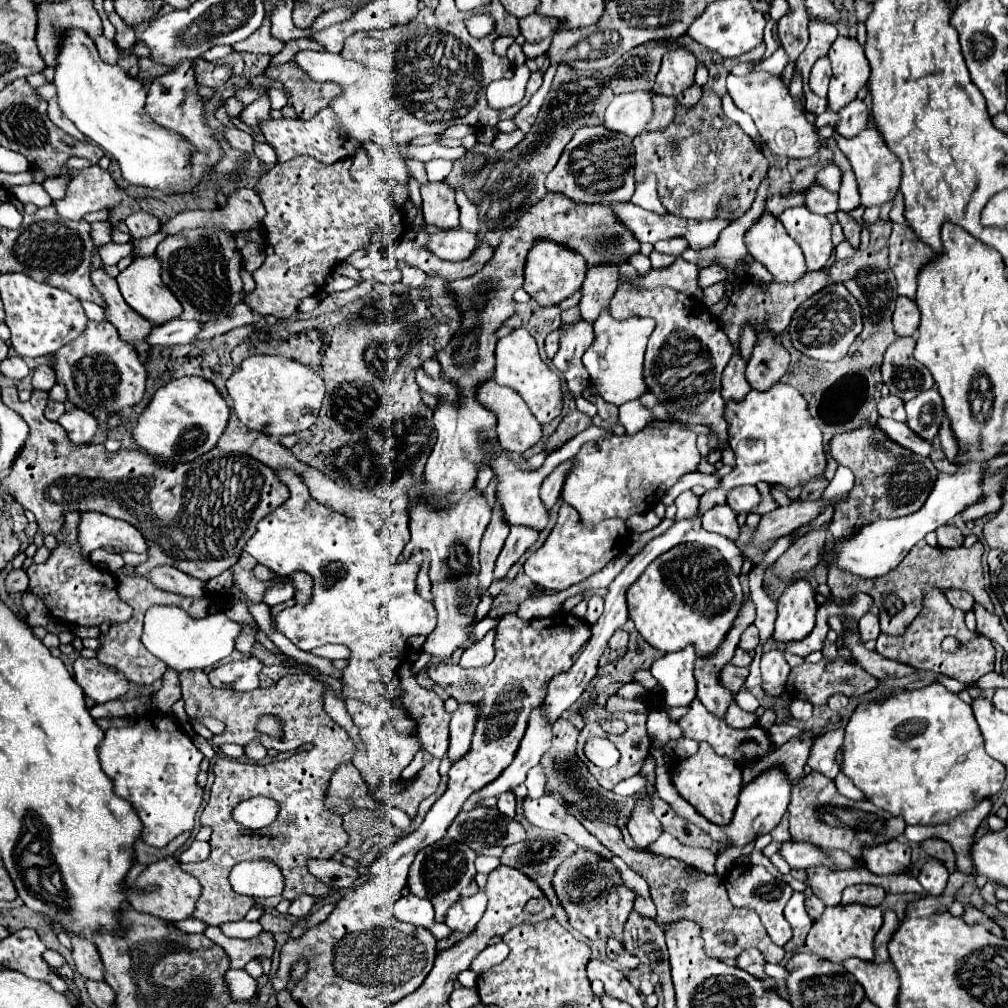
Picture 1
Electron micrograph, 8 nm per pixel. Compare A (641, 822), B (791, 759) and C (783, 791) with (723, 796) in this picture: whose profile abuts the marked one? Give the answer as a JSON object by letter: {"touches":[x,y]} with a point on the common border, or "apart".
{"A":"apart","B":{"touches":[741,776]},"C":{"touches":[735,807]}}

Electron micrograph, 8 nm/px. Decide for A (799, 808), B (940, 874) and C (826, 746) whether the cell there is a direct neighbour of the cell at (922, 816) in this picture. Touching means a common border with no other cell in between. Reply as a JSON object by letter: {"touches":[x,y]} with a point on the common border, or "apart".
{"A":{"touches":[887,810]},"B":"apart","C":{"touches":[843,735]}}

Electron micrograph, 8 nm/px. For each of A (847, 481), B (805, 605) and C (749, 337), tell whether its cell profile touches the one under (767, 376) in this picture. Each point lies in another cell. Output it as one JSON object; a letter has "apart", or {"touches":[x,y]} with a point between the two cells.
{"A":"apart","B":"apart","C":{"touches":[752,348]}}

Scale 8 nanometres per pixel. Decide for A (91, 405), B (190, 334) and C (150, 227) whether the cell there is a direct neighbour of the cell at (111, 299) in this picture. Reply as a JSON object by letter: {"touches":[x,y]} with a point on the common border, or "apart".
{"A":{"touches":[126,341]},"B":{"touches":[147,336]},"C":"apart"}

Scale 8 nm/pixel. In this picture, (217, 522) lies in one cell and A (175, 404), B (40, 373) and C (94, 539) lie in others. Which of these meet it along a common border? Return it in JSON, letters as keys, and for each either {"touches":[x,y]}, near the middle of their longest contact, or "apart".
{"A":{"touches":[175,462]},"B":{"touches":[41,390]},"C":{"touches":[121,519]}}

